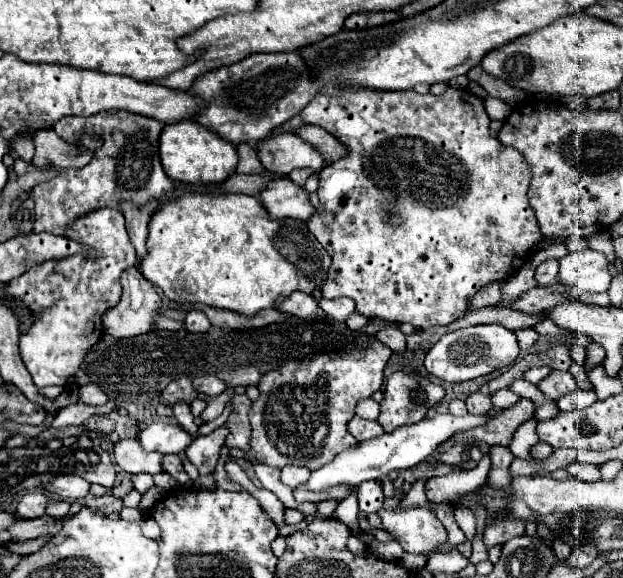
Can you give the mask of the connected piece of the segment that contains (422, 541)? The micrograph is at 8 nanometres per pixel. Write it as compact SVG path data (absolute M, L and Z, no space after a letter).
M413 508L407 512L379 510L383 528L403 546L405 552L423 554L429 558L439 544L447 540L445 526L427 508Z

